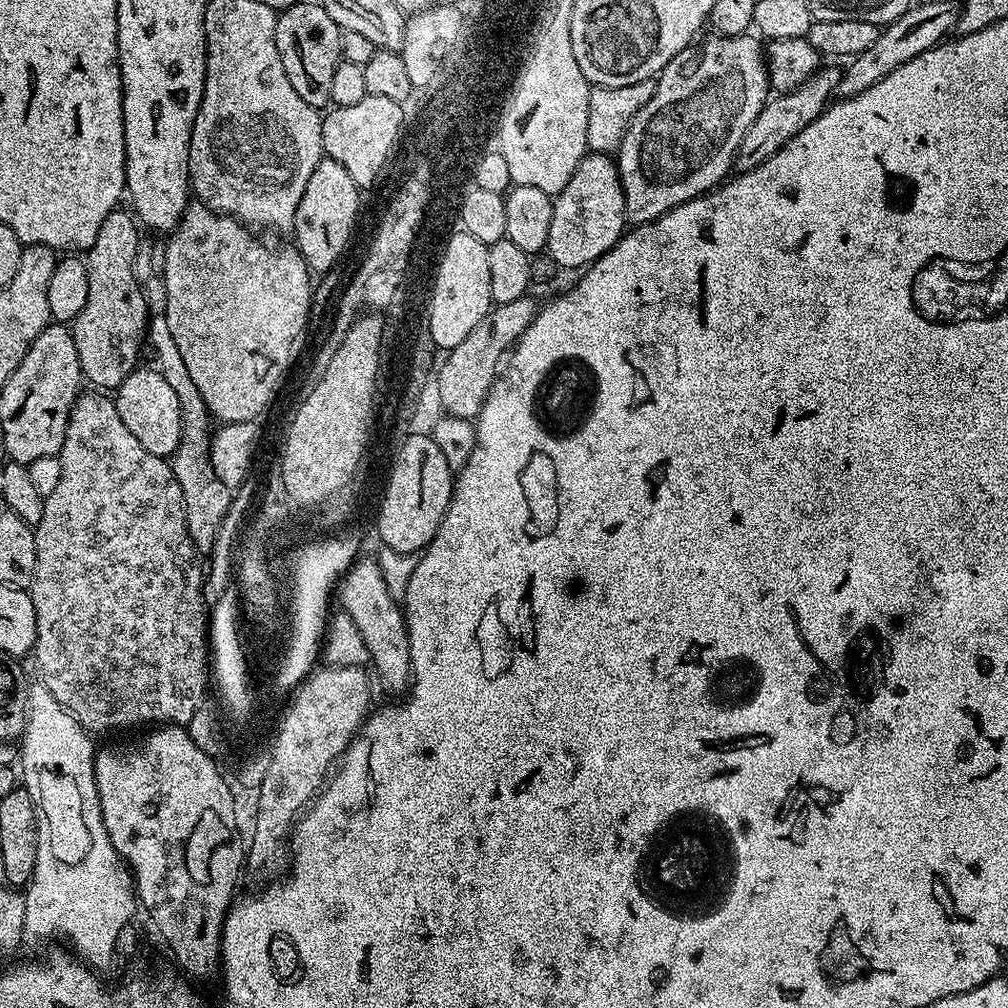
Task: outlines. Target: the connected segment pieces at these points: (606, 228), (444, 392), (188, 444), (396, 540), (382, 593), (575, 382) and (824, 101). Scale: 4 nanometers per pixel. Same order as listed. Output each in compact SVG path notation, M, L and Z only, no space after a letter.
M587 153L570 182L553 199L546 252L560 270L583 269L614 247L627 222L617 163L605 153Z
M531 295L495 305L486 318L466 336L465 341L452 348L439 370L438 390L441 407L452 416L475 419L498 375L503 358L519 340L538 311Z
M162 314L153 315L149 319L146 344L147 347L152 347L152 356L156 359L154 361L156 371L162 374L162 378L166 378L166 382L174 389L174 394L178 397L182 430L178 446L170 457L170 463L178 486L182 486L186 530L197 549L201 553L208 554L213 549L234 492L233 489L226 487L214 472L210 451L210 429L208 430L210 413L204 399L198 394L198 386L194 386L194 378L190 378L190 370L186 370L186 362L182 362L182 353L178 351L178 345L170 334L170 326L166 326L166 318Z
M424 434L424 436L408 436L403 437L402 443L396 452L394 459L390 465L390 471L386 476L386 483L383 485L383 495L379 499L378 511L375 513L375 535L380 535L380 540L392 552L416 552L415 554L423 553L424 549L434 538L434 534L438 530L438 526L442 522L442 518L446 514L448 504L452 500L452 486L454 483L454 470L446 462L446 458L442 458L442 450L438 450L438 446L433 442L431 435Z
M357 559L347 572L344 573L338 584L338 596L340 592L339 607L354 618L354 626L362 634L362 640L366 642L368 659L371 667L376 667L376 672L380 675L380 680L384 683L384 688L389 692L389 697L396 698L409 691L412 683L412 663L410 662L410 642L408 641L408 627L404 625L404 614L399 603L392 601L392 592L388 589L388 580L384 577L384 572L380 569L380 564L376 560Z
M556 356L556 360L540 372L540 380L536 380L536 388L532 388L528 412L532 412L532 424L544 432L546 439L572 440L572 436L580 436L580 432L588 428L592 412L596 412L596 400L600 400L600 376L596 376L596 368L592 368L584 356Z
M825 63L817 68L814 75L806 78L806 82L802 82L802 86L789 92L773 95L764 103L758 118L754 118L754 122L750 122L750 130L746 130L746 134L742 134L742 142L738 146L734 161L737 173L749 172L754 170L754 166L766 162L766 158L770 158L778 150L782 150L786 146L786 142L790 142L790 138L794 138L802 130L806 130L806 126L810 126L810 122L814 122L814 118L818 118L824 113L825 108L833 99L840 81L841 69L835 68L832 64L835 63Z

